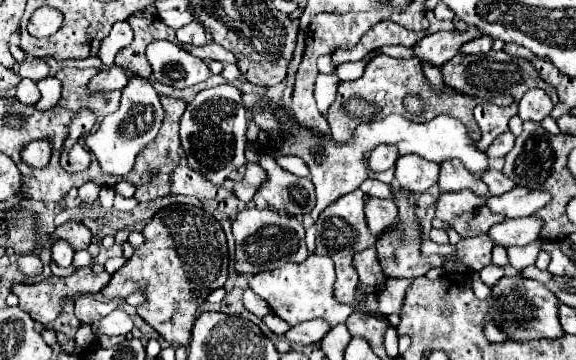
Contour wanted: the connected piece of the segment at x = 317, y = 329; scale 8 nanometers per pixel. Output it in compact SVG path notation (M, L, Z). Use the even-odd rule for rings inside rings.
M321 318L317 320L309 320L309 322L303 322L303 324L297 324L293 326L285 338L289 342L299 342L299 344L313 344L313 342L321 342L323 336L329 332L329 324Z

